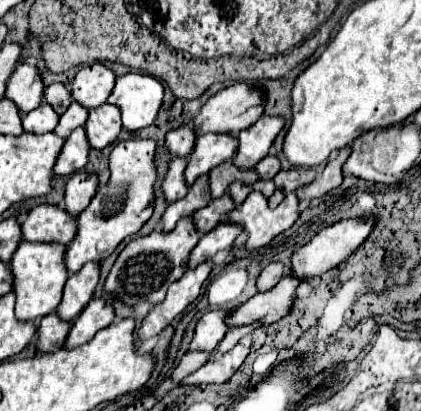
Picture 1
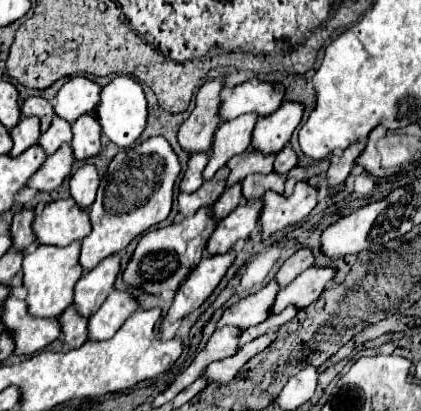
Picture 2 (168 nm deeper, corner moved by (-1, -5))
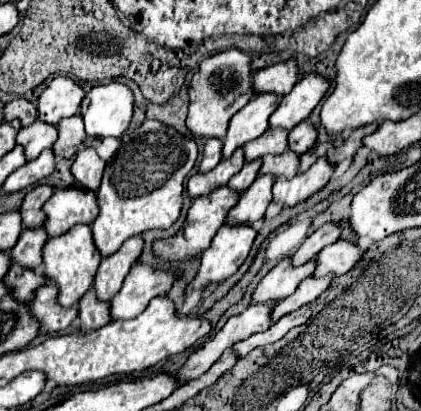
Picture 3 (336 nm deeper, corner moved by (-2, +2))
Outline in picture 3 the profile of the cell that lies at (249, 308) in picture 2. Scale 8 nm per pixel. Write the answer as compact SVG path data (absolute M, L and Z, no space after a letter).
M285 257L283 261L279 261L257 285L255 293L253 293L253 301L261 303L261 301L283 301L285 297L289 297L291 293L295 293L297 285L305 279L311 277L315 271L317 263L315 259L309 259L305 265L295 267L291 263L291 257Z

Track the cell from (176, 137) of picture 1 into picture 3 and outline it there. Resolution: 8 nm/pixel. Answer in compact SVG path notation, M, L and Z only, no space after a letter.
M227 49L201 61L189 83L189 115L187 127L193 135L223 139L231 117L253 99L251 57L239 49Z

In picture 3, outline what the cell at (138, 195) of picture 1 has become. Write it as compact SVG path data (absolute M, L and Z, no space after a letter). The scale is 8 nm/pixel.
M145 121L137 131L125 133L121 137L121 147L117 153L107 161L101 187L97 191L101 213L93 223L93 237L95 245L99 247L103 257L115 253L129 237L141 235L151 229L169 229L181 215L183 207L183 181L197 163L197 143L193 139L183 137L177 129L161 123L161 121Z

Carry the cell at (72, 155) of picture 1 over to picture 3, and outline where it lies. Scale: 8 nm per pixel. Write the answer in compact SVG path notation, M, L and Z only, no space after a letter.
M45 149L37 159L25 163L23 167L19 167L17 171L13 171L5 183L3 183L3 191L5 193L15 193L21 191L29 185L35 185L37 181L49 177L55 169L55 161L53 161L53 153L51 149Z

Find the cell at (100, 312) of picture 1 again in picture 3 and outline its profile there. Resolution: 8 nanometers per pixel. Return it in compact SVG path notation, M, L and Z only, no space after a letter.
M137 263L127 275L121 291L111 299L113 319L131 319L145 311L149 301L157 295L169 293L173 281L181 273L177 269L161 271L143 263Z

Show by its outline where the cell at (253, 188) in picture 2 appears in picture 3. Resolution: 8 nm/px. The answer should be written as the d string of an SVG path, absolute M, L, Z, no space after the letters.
M285 151L281 155L267 155L263 157L261 173L273 173L275 177L295 177L299 173L299 155L293 151Z

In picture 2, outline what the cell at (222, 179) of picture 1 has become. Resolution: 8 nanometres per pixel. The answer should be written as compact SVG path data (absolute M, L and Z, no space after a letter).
M248 150L248 152L242 152L234 158L230 158L226 164L230 170L226 186L234 186L234 184L242 182L248 174L270 174L272 162L274 162L274 156L262 156L254 150Z

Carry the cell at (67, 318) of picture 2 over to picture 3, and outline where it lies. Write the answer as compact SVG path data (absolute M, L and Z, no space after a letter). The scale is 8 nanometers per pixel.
M89 289L79 301L79 319L81 319L81 331L99 329L111 321L111 303L99 301L95 289Z

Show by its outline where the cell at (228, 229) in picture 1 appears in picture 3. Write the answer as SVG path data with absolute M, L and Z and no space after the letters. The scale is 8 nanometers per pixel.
M271 173L259 175L257 181L241 193L239 203L229 211L227 223L253 225L255 221L259 221L265 215L265 209L269 207L269 203L273 201L273 195L271 195L273 179L275 177Z

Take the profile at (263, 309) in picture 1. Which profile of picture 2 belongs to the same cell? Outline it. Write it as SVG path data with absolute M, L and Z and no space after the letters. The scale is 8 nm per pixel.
M334 266L308 268L288 288L282 288L276 294L276 302L272 304L270 314L280 314L286 306L294 306L300 310L308 308L314 300L318 300L326 284L332 280L332 276L334 276Z

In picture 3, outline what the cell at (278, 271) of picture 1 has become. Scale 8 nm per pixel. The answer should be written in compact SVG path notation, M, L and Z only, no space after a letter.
M325 223L303 241L303 245L297 249L297 253L291 259L295 261L295 265L303 265L311 257L315 257L323 247L335 243L341 237L341 231L343 227L339 223Z

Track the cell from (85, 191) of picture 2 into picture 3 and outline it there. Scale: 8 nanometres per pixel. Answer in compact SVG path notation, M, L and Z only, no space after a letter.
M93 147L79 149L77 157L71 165L71 173L77 179L77 183L85 189L91 189L91 191L99 189L103 169L105 169L105 161L97 155L97 151Z

